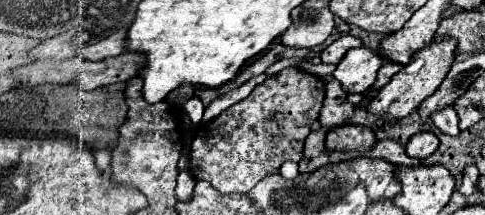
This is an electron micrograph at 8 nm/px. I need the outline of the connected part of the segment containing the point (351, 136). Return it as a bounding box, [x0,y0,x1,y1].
[325,124,377,152]

